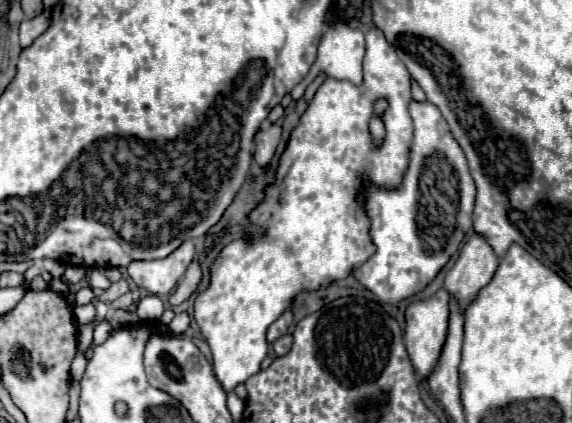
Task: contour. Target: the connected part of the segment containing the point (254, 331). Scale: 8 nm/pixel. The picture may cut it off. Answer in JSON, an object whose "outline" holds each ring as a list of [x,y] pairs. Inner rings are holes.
{"outline":[[[376,27],[366,33],[364,83],[356,87],[348,81],[326,79],[316,91],[280,157],[274,187],[266,189],[264,203],[250,213],[250,219],[256,223],[252,241],[238,239],[222,249],[212,265],[210,287],[200,293],[194,303],[194,319],[202,337],[210,345],[214,375],[226,393],[234,391],[236,385],[260,371],[260,363],[268,353],[266,329],[300,291],[316,291],[334,279],[348,277],[354,267],[362,265],[374,253],[368,235],[368,217],[364,215],[356,193],[362,187],[362,181],[380,187],[396,187],[400,183],[412,141],[412,119],[408,115],[410,99],[410,73],[388,45],[384,33]],[[378,97],[386,97],[390,103],[384,115],[386,139],[382,147],[376,147],[368,133],[372,103]]]}

